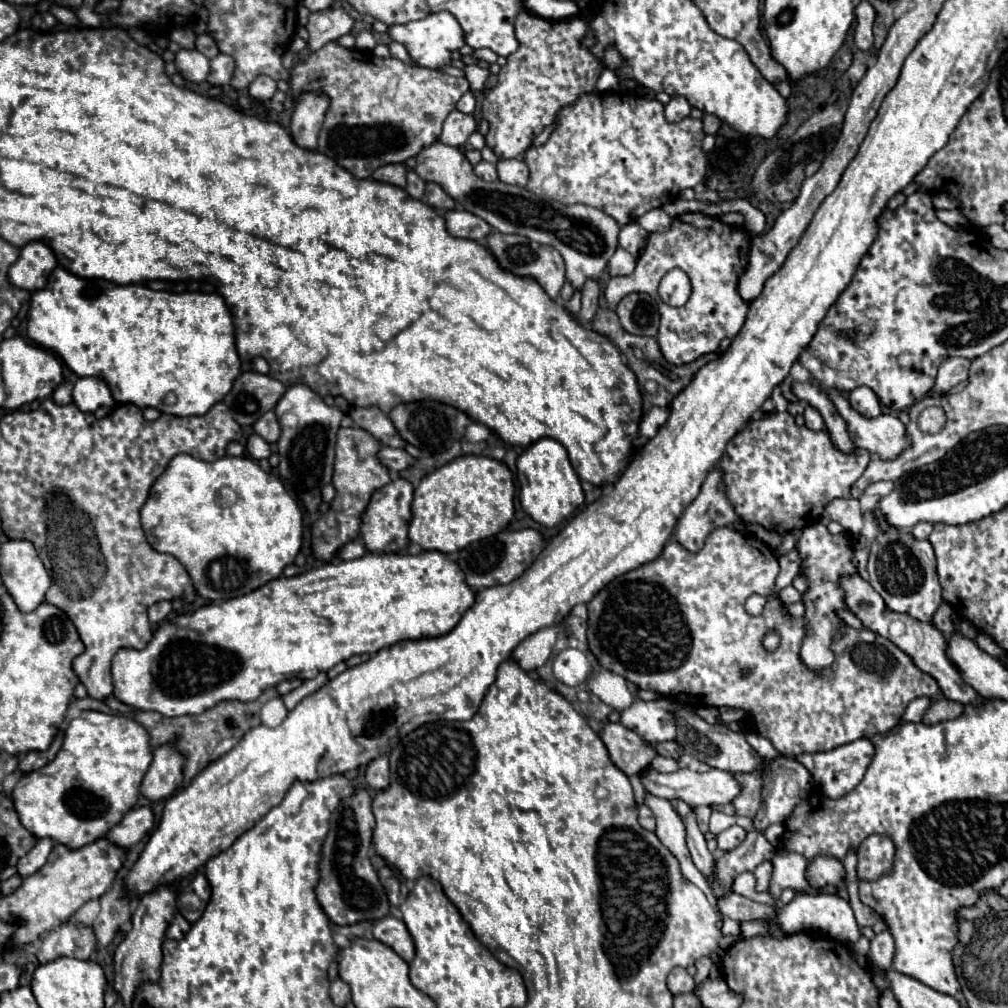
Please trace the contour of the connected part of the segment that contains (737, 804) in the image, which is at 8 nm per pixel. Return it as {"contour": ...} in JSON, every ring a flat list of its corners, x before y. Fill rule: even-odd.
{"contour":[[753,770,747,774,733,774,741,786,737,798,733,798,733,808,737,816,753,818,761,808,761,784,763,784,763,770]]}

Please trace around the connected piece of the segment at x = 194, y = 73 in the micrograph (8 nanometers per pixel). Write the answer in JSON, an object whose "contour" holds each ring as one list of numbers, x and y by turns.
{"contour":[[179,50,175,66,187,82,203,82,209,74,209,60,197,50]]}

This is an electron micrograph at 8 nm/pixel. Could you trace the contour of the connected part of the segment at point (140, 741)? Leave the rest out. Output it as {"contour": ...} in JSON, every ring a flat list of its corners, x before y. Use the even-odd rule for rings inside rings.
{"contour":[[85,710,69,722,55,760,19,778,13,790,19,820,35,838,51,838,71,850,87,846,103,838,137,804,139,786,151,760,149,732,139,722]]}

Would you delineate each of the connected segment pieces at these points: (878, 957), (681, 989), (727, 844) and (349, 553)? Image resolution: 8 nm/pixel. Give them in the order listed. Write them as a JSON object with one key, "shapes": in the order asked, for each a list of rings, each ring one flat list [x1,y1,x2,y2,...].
{"shapes":[[[887,930,877,934,871,940,871,962,875,966,879,966,881,970,889,970,891,968,893,954,895,954,895,942,893,942,893,938,891,938,891,934]],[[673,968,667,978,667,986,673,994,689,994,695,990,695,982,685,968]],[[731,826,727,830,723,830,719,836,717,836,717,842,719,842,719,852,729,852,729,850,735,850,743,838,745,838,745,830,741,826]],[[353,540,353,542,349,542,349,544,345,544,345,546,341,548,339,558,341,558,341,560,351,560,351,558,361,558,363,554,367,554,365,544,363,544,361,540]]]}

